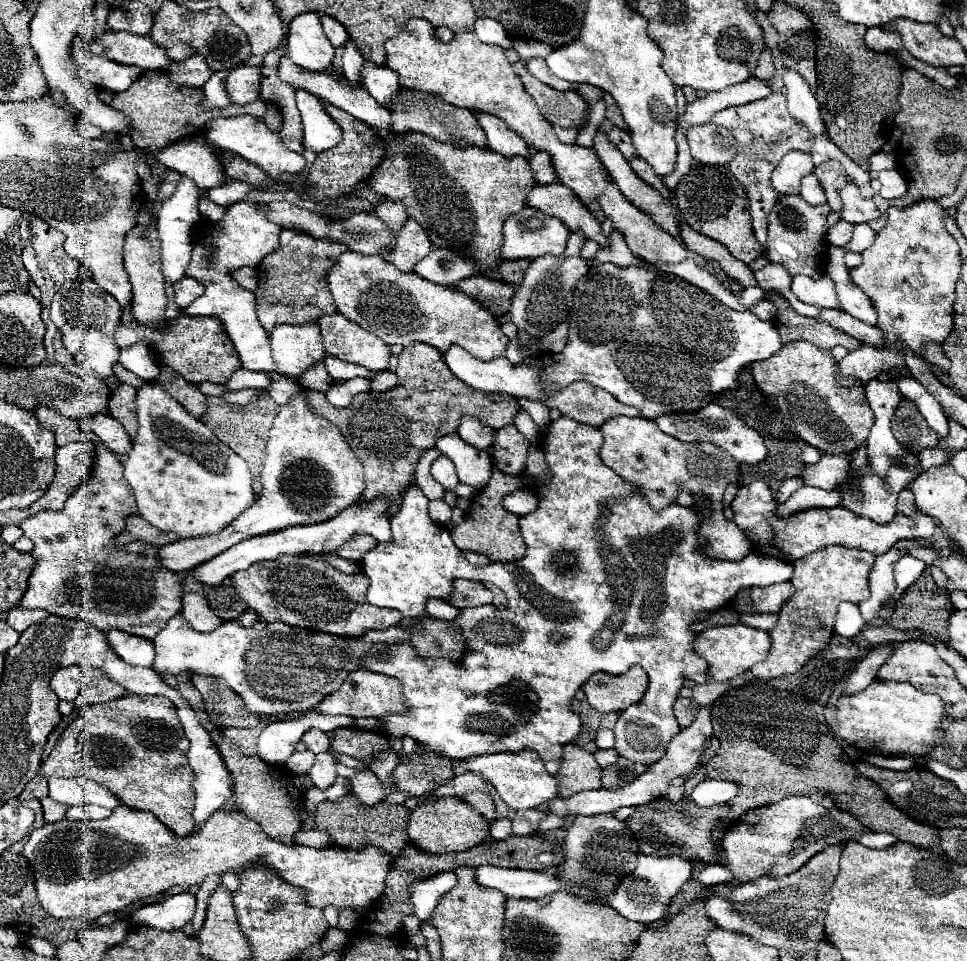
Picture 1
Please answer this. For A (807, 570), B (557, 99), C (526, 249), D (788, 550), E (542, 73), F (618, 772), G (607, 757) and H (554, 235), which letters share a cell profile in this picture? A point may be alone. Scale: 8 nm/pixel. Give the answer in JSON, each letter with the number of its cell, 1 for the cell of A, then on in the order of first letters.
{"A":1,"B":2,"C":3,"D":4,"E":5,"F":6,"G":7,"H":3}

